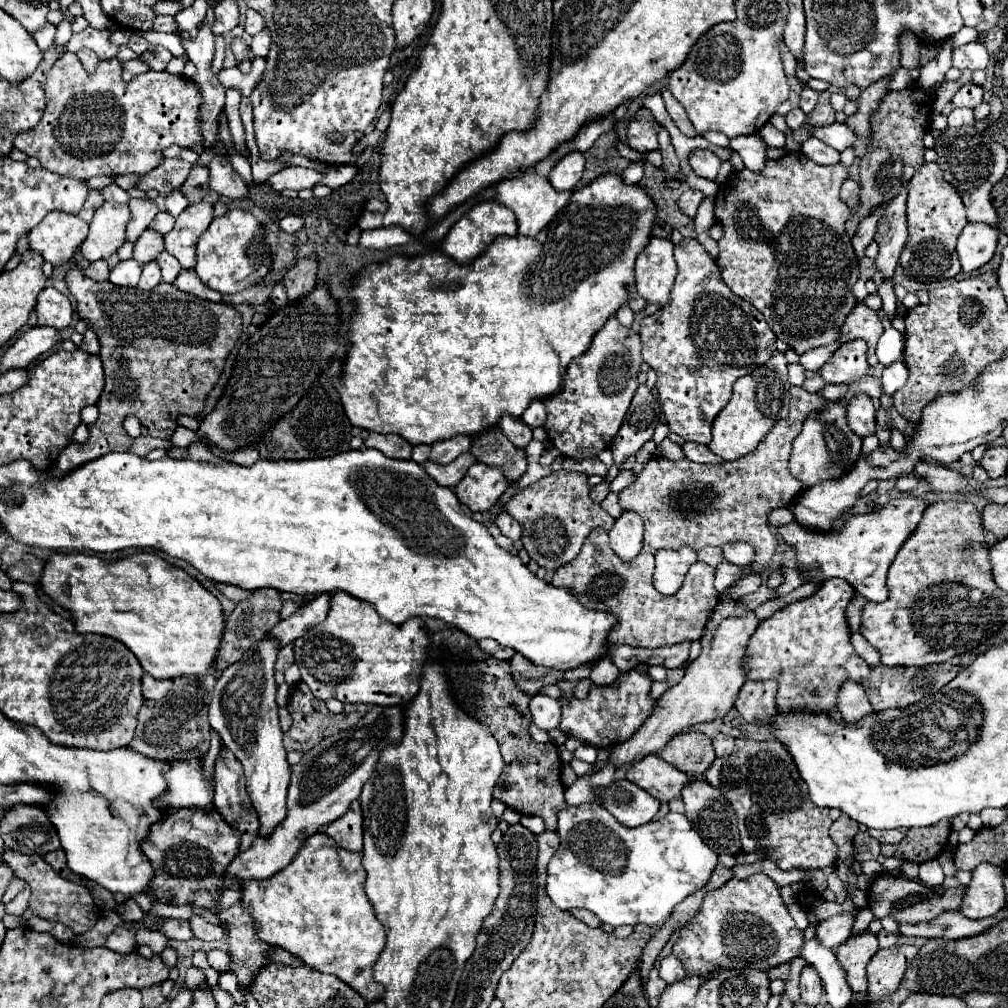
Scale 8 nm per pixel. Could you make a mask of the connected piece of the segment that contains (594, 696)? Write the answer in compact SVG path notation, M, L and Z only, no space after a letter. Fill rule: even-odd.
M638 664L632 670L620 672L618 678L608 686L592 684L586 698L576 698L576 694L574 694L578 680L572 680L572 682L558 680L556 686L562 690L562 698L560 698L562 722L558 728L568 738L580 740L594 748L610 748L612 742L624 742L624 740L632 738L632 734L648 718L652 704L654 704L654 700L650 696L652 678L646 674L646 668L648 668L648 664Z

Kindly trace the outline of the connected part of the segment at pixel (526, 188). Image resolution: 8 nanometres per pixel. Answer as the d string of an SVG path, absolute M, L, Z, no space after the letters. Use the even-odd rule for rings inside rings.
M534 170L526 174L518 174L516 178L506 178L496 184L496 202L504 204L516 214L518 220L518 234L522 236L536 236L566 204L568 204L570 194L558 194L548 178L538 176Z

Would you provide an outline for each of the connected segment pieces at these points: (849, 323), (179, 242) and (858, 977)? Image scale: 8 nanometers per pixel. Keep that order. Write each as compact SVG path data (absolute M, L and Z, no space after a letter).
M856 306L850 312L850 318L846 318L840 338L842 338L842 342L854 340L854 338L866 340L868 342L868 364L878 366L878 358L876 358L874 350L876 350L876 342L882 332L884 332L884 326L882 326L878 312L868 306Z
M198 202L188 206L178 218L174 228L166 234L166 252L170 252L182 268L196 266L196 244L200 234L210 226L214 218L214 206L210 202Z
M864 932L858 938L838 946L836 956L846 970L846 982L854 992L866 990L866 964L878 952L878 940L874 934Z

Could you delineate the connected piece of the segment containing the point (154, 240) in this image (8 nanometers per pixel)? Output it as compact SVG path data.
M144 230L142 236L138 238L138 242L134 244L134 254L132 258L140 264L148 264L152 260L156 260L160 256L160 252L164 250L164 242L162 242L162 236L154 230Z

